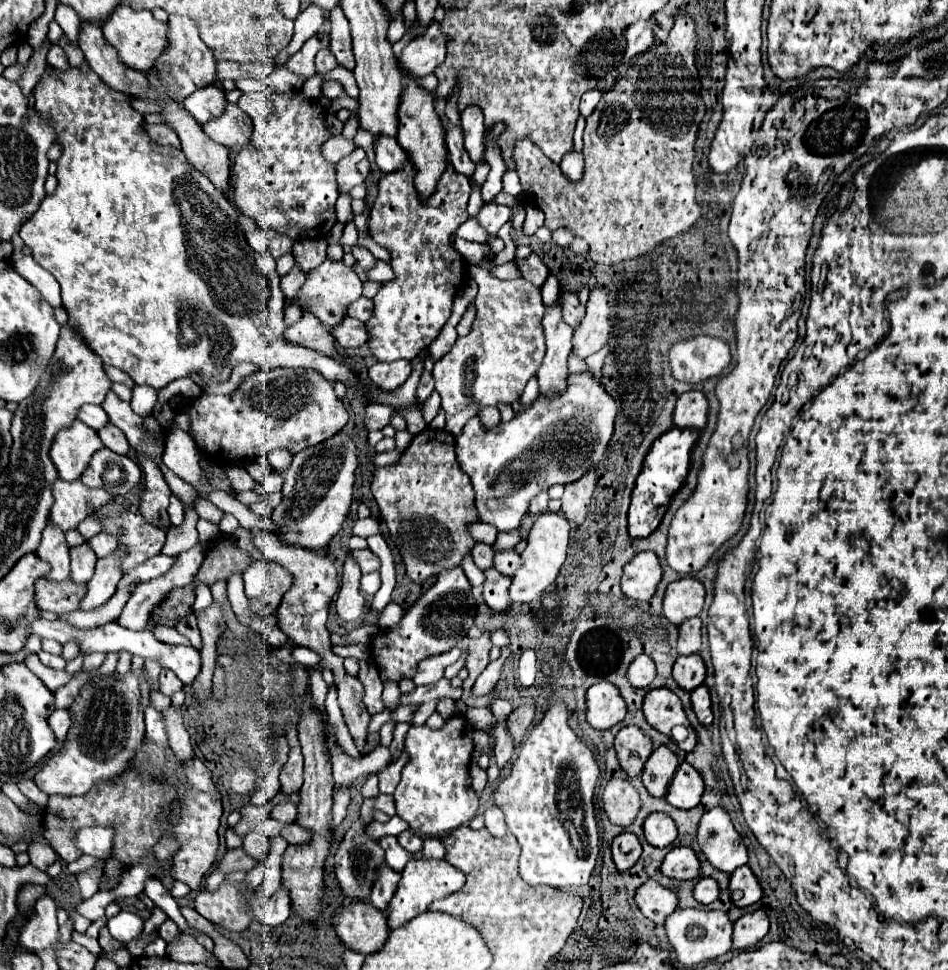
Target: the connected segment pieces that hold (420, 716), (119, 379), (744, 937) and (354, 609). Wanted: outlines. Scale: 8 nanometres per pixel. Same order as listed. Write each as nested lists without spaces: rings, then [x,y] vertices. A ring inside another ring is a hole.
[[[428,701],[428,703],[424,703],[424,705],[414,713],[414,725],[424,725],[426,719],[436,711],[436,705],[438,705],[438,701]]]
[[[106,367],[106,373],[110,373],[112,381],[116,381],[116,383],[124,383],[124,385],[128,385],[130,389],[134,389],[134,381],[132,381],[124,371],[118,371],[116,367]]]
[[[758,909],[754,913],[746,913],[742,915],[736,923],[734,923],[734,939],[732,939],[732,949],[748,949],[754,947],[770,929],[770,921],[768,915]]]
[[[348,551],[346,559],[344,559],[342,585],[340,585],[340,593],[338,593],[338,601],[336,601],[338,615],[344,621],[356,621],[364,613],[364,609],[366,609],[366,599],[358,591],[360,575],[362,575],[362,571],[360,571],[356,559]]]

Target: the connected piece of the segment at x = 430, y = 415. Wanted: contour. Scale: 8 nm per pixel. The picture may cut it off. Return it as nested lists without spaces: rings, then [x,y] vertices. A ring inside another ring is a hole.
[[[434,391],[422,407],[422,417],[426,419],[426,423],[430,423],[438,415],[438,411],[440,411],[440,395]]]

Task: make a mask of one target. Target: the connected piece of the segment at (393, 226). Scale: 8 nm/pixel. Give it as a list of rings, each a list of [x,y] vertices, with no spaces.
[[[406,161],[404,171],[396,171],[394,175],[380,177],[378,199],[372,207],[368,225],[370,225],[372,239],[390,251],[392,269],[396,271],[396,279],[382,285],[382,289],[374,297],[374,319],[370,319],[370,323],[366,323],[366,327],[370,331],[368,347],[378,361],[396,361],[396,359],[412,361],[420,349],[428,347],[436,339],[440,329],[450,319],[454,295],[458,295],[458,291],[464,285],[464,269],[466,269],[464,257],[450,247],[450,235],[454,235],[454,231],[468,219],[466,205],[468,205],[470,193],[472,193],[470,181],[464,175],[458,175],[450,167],[450,163],[438,183],[436,193],[428,199],[428,203],[422,203],[418,199],[418,191],[414,187],[412,163]]]

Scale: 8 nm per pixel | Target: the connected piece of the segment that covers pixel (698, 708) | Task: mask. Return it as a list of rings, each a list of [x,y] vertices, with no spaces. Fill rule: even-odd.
[[[700,685],[690,695],[692,695],[692,707],[694,707],[700,723],[702,725],[710,725],[714,721],[714,715],[712,715],[712,703],[710,703],[708,687]]]

